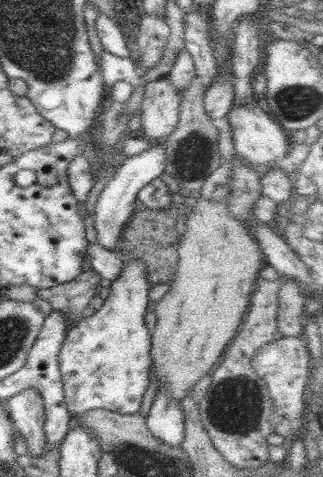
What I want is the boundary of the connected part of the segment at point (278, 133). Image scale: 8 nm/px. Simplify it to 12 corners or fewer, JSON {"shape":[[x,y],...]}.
{"shape":[[234,104],[225,118],[238,156],[278,165],[288,133],[263,104]]}

